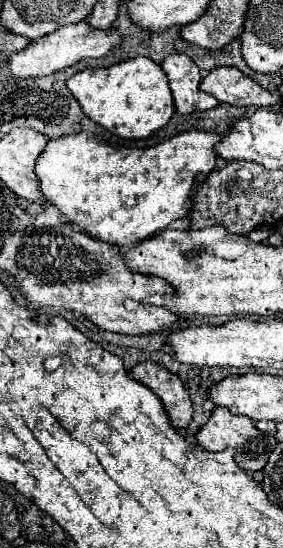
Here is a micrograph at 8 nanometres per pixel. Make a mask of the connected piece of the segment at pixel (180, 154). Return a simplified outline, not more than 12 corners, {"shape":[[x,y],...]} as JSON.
{"shape":[[211,131],[111,147],[51,139],[51,205],[125,247],[191,211]]}

